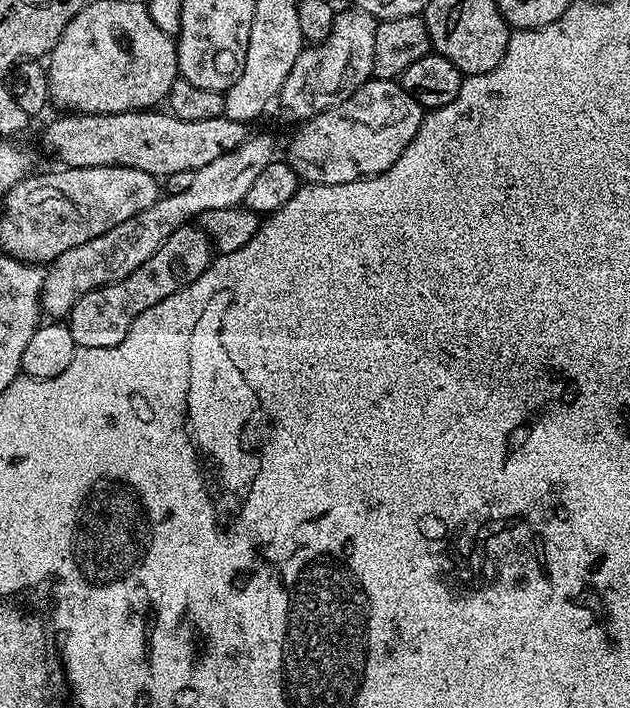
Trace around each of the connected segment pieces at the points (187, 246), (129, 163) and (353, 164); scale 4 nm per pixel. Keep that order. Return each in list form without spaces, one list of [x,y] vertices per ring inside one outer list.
[[[185,226],[174,230],[158,250],[134,274],[122,278],[122,282],[114,282],[110,286],[102,286],[98,290],[90,290],[90,294],[82,294],[72,311],[66,317],[70,334],[74,334],[77,348],[109,348],[118,346],[122,338],[130,330],[134,318],[142,314],[142,310],[150,310],[150,306],[158,306],[170,294],[182,290],[186,284],[194,282],[208,269],[214,259],[214,249],[207,234],[198,226]]]
[[[141,110],[138,112],[86,112],[60,114],[44,128],[44,144],[57,156],[65,168],[93,168],[94,166],[126,166],[134,170],[146,170],[146,174],[163,178],[170,174],[196,172],[202,166],[210,166],[214,158],[230,154],[250,135],[242,122],[234,122],[229,116],[206,118],[206,122],[182,122],[182,118],[167,110]]]
[[[367,80],[346,102],[303,121],[288,144],[286,159],[301,181],[309,184],[345,184],[377,176],[410,146],[422,126],[426,109],[396,80]]]

